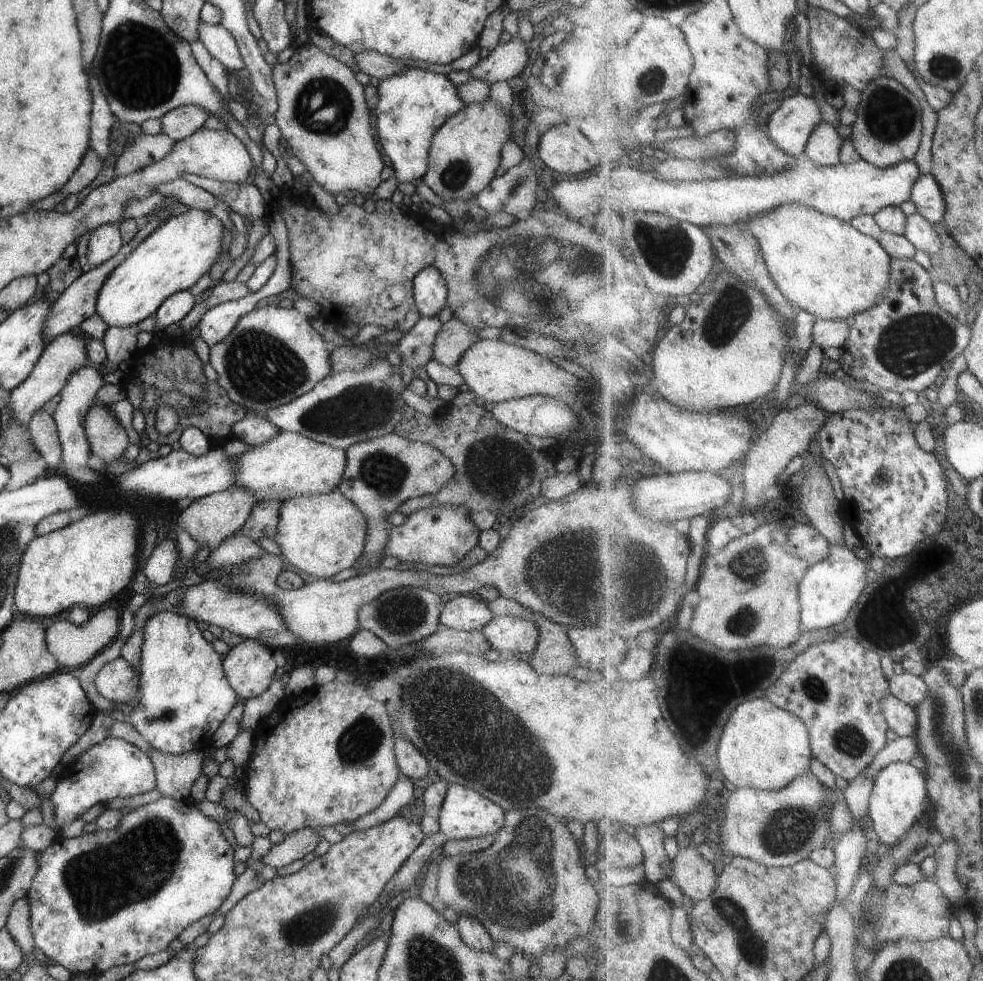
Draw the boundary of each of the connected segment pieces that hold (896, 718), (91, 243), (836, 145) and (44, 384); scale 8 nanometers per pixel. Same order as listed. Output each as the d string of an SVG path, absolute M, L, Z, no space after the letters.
M890 692L883 700L885 718L891 730L899 737L913 737L918 730L918 716L915 707L905 704Z
M105 223L96 226L89 235L86 246L86 259L91 266L97 266L111 258L121 246L117 225Z
M823 121L809 139L808 158L821 166L832 167L842 162L840 152L844 140L837 133L837 126Z
M65 331L59 336L52 338L44 346L31 372L14 389L10 390L8 407L12 421L26 426L29 417L52 396L60 392L65 386L67 379L72 375L72 372L89 364L88 356L86 355L86 340L89 339L91 337L83 332L81 332L80 337L72 333L72 331Z

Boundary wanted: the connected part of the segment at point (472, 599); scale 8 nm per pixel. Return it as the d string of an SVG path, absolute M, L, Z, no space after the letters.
M476 594L457 595L441 604L437 623L456 631L479 631L491 617L486 603Z

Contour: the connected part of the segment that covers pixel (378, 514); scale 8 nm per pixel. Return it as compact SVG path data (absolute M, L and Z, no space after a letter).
M393 433L361 441L344 451L346 460L337 488L365 517L364 547L353 565L357 575L368 573L380 563L388 530L393 526L388 516L404 501L427 493L436 493L454 475L449 459L429 442L410 441Z

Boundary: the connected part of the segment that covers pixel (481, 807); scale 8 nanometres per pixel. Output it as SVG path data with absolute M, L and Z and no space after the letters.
M448 783L438 814L438 827L446 840L461 840L496 833L504 823L504 810L476 790Z

